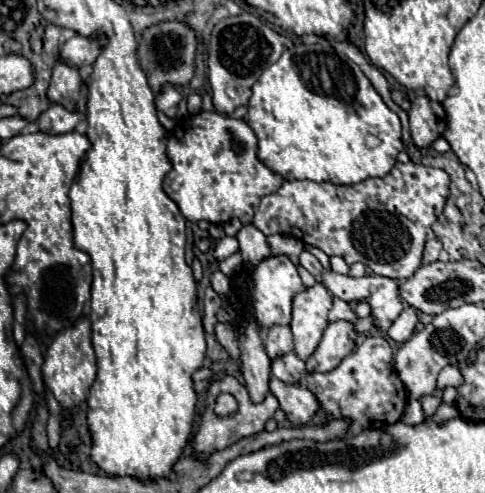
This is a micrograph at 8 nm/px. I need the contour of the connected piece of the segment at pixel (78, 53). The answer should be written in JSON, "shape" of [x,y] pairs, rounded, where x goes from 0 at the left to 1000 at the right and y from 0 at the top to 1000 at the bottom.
{"shape":[[[165,69],[148,73],[124,101],[124,118],[136,130],[153,134],[186,134],[198,126],[198,110],[206,110],[206,93],[214,93],[214,77],[165,77]]]}

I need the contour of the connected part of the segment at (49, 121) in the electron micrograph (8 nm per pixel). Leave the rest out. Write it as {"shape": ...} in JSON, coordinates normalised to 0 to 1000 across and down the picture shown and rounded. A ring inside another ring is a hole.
{"shape":[[[107,211],[91,231],[82,231],[78,256],[82,256],[82,264],[103,268],[103,272],[132,272],[132,268],[148,268],[157,260],[157,252],[173,239],[177,239],[177,227],[169,227],[161,219],[140,223],[124,211]]]}

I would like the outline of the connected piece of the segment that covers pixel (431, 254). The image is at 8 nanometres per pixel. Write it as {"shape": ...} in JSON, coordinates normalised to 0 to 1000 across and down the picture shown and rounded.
{"shape":[[[887,475],[887,479],[882,479],[882,487],[878,487],[878,503],[874,503],[874,527],[870,527],[870,531],[874,531],[874,535],[882,535],[882,531],[903,527],[907,507],[911,507],[907,487],[903,487],[895,475]]]}

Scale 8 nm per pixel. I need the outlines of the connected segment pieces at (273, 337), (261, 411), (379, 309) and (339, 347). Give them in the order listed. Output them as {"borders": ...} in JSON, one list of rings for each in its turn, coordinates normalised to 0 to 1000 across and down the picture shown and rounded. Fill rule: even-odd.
{"borders":[[[[557,661],[544,677],[544,702],[557,726],[569,726],[602,710],[602,673],[598,661]]],[[[462,763],[462,767],[449,767],[449,771],[441,771],[433,779],[433,787],[425,795],[425,807],[421,807],[421,824],[425,828],[421,828],[421,840],[416,840],[416,860],[412,860],[408,880],[400,884],[400,913],[412,917],[425,929],[441,913],[462,913],[466,905],[478,905],[495,888],[507,888],[507,884],[540,876],[548,852],[557,852],[565,844],[565,836],[573,828],[573,815],[569,815],[569,803],[561,795],[553,795],[540,815],[520,815],[503,779],[495,779],[482,763]],[[454,799],[478,799],[491,811],[491,832],[482,840],[470,840],[470,844],[445,840],[441,824],[445,824],[445,807]]],[[[623,511],[619,515],[619,535],[643,556],[643,560],[652,560],[652,568],[656,568],[656,560],[660,560],[660,568],[672,576],[672,584],[689,596],[689,600],[697,600],[697,604],[705,604],[705,609],[755,609],[763,621],[767,621],[767,633],[771,633],[771,641],[775,641],[775,653],[779,653],[779,665],[788,665],[788,669],[800,669],[804,665],[804,657],[825,641],[825,633],[833,629],[833,613],[825,613],[825,576],[821,576],[821,568],[812,568],[812,564],[792,564],[792,560],[746,560],[746,564],[722,564],[722,560],[705,560],[705,556],[693,556],[693,552],[680,552],[680,548],[668,548],[664,540],[660,540],[660,531],[652,527],[652,519],[647,515],[639,515],[639,511]]],[[[689,649],[668,669],[668,682],[647,710],[647,718],[631,730],[635,755],[680,755],[689,751],[713,718],[734,706],[738,673],[722,649]]]]}

